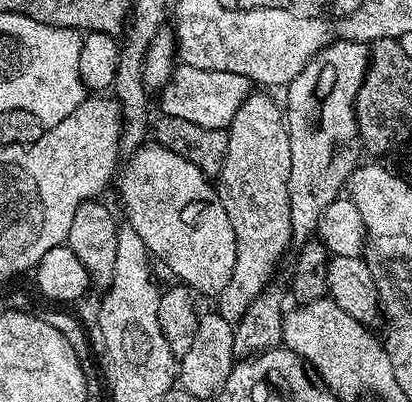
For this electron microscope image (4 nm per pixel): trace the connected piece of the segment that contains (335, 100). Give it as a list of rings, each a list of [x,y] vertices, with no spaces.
[[[343,40],[331,42],[317,52],[308,61],[306,68],[302,68],[302,72],[298,72],[298,76],[294,76],[294,80],[286,87],[286,93],[288,93],[286,121],[290,136],[288,195],[293,239],[307,240],[317,233],[322,212],[326,212],[326,204],[334,204],[334,200],[341,197],[348,179],[352,177],[361,161],[362,150],[358,145],[360,130],[356,127],[356,97],[368,71],[369,57],[369,47],[363,42]]]

